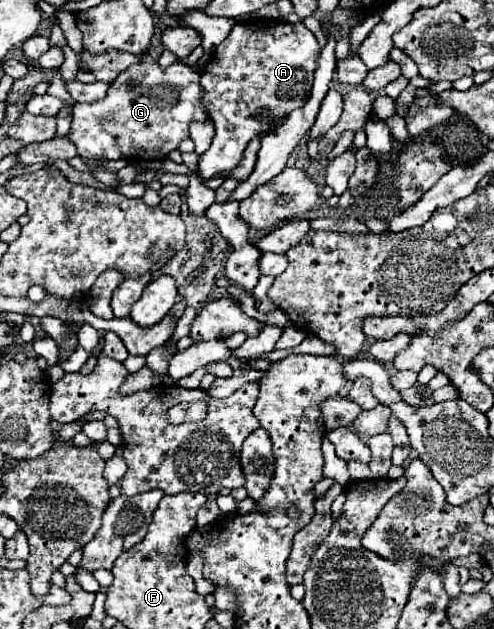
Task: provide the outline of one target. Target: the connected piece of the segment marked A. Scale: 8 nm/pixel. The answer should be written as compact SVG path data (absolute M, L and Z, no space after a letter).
M256 19L256 21L234 25L232 33L218 45L216 59L210 61L208 69L202 69L202 77L200 77L200 85L204 89L204 107L216 127L216 137L210 149L198 161L196 175L200 179L210 179L216 173L224 173L236 167L242 159L242 151L246 149L248 141L254 135L274 131L276 127L282 125L280 121L282 115L288 115L290 111L306 103L306 95L310 95L310 83L312 83L318 51L320 51L320 45L314 33L302 21L288 23L284 19L282 21Z

